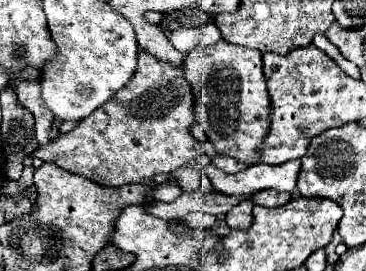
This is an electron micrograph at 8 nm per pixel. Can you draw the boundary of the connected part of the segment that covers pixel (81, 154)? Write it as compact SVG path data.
M143 51L139 53L139 65L137 65L135 75L121 91L117 91L103 107L95 109L89 117L81 119L73 131L59 135L47 147L37 147L37 151L31 157L53 161L59 167L67 169L69 173L81 175L105 187L121 187L129 183L149 183L155 177L169 175L181 169L183 165L187 165L189 161L197 159L203 153L201 143L189 131L189 125L193 121L195 121L193 91L183 77L183 69L161 63Z

